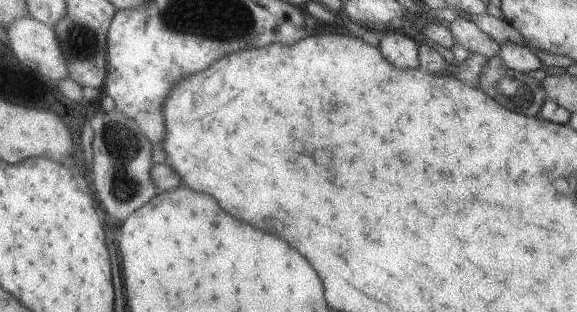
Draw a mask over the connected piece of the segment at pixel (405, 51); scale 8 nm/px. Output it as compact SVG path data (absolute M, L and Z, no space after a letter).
M385 28L379 35L380 54L397 68L420 67L418 42L398 28Z

